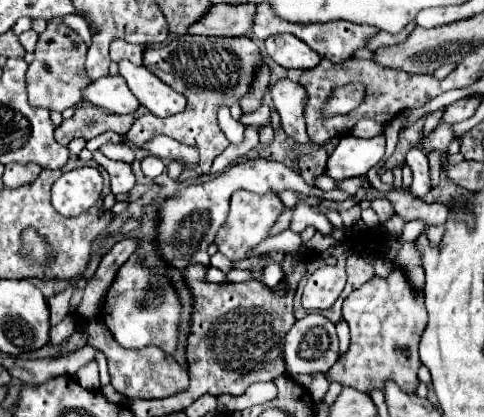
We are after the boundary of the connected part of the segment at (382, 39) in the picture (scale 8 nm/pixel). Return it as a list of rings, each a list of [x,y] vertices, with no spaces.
[[[410,22],[402,32],[398,32],[398,34],[388,34],[388,32],[376,32],[368,42],[366,42],[366,48],[368,50],[374,50],[374,48],[382,48],[382,46],[390,46],[390,44],[398,44],[398,42],[402,42],[412,30],[414,30],[414,22]]]

